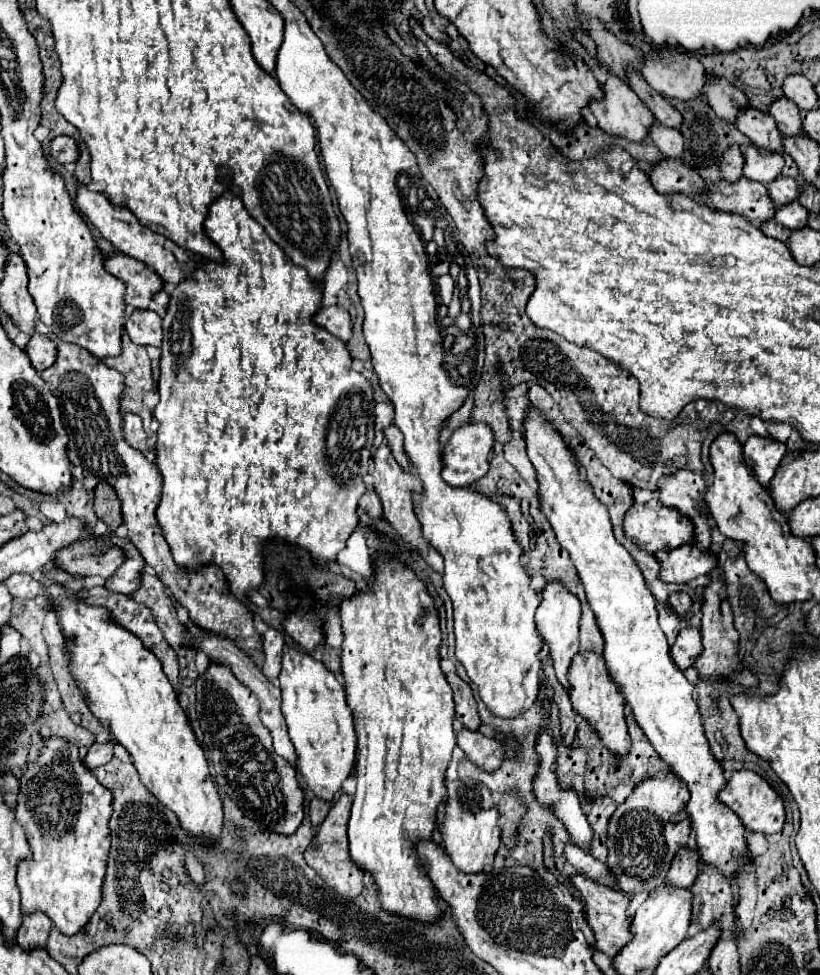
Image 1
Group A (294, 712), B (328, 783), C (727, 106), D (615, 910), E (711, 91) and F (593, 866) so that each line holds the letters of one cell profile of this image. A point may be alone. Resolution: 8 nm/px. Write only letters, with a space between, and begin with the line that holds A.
A B
C E
D
F

